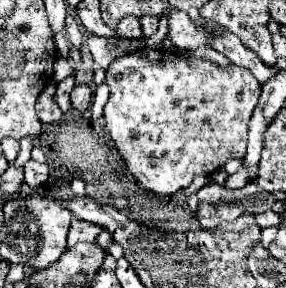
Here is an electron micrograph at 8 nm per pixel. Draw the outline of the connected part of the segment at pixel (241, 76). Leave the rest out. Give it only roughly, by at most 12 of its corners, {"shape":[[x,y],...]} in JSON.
{"shape":[[146,48],[106,70],[106,128],[144,190],[244,160],[262,84]]}

